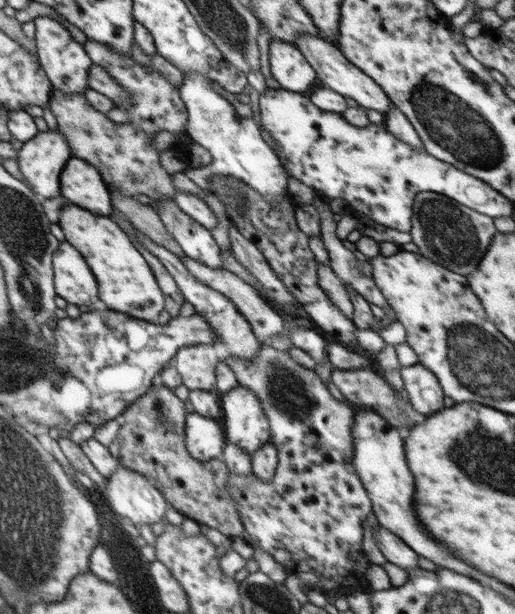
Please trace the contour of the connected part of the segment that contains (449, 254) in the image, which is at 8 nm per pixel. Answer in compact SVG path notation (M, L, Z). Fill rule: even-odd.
M421 192L416 195L413 202L413 229L411 229L412 242L419 248L418 253L443 267L454 271L459 275L467 276L478 267L483 255L487 253L487 247L496 234L493 218L473 211L470 207L437 192Z

